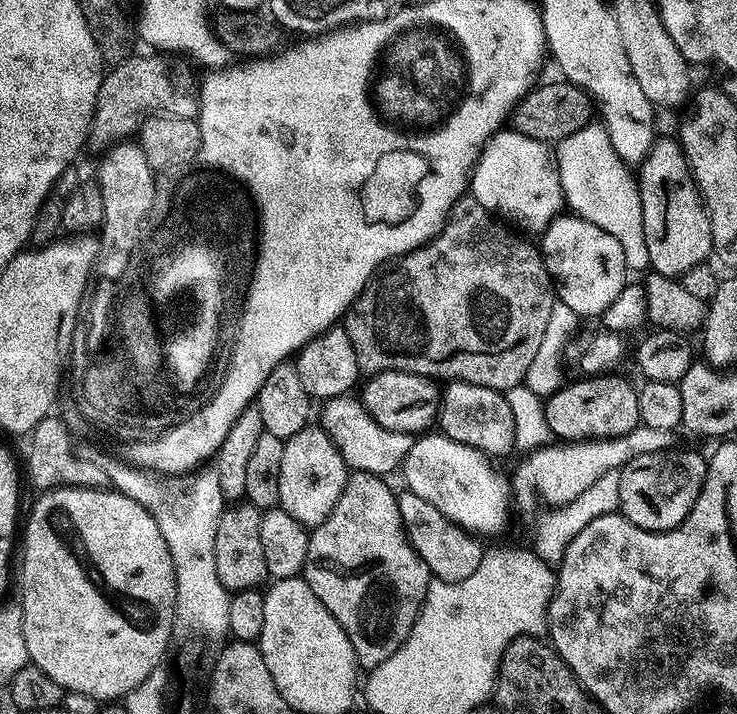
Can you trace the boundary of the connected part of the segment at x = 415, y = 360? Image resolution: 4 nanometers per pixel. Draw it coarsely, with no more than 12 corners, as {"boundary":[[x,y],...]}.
{"boundary":[[470,194],[342,317],[359,371],[524,384],[554,303]]}

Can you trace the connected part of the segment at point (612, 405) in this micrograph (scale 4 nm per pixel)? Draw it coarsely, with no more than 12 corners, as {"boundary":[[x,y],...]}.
{"boundary":[[620,376],[565,383],[544,400],[557,441],[613,440],[641,424]]}

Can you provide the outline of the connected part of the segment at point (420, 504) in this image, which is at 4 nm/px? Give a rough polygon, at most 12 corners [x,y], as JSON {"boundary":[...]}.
{"boundary":[[412,492],[398,499],[404,534],[435,579],[474,572],[479,539]]}

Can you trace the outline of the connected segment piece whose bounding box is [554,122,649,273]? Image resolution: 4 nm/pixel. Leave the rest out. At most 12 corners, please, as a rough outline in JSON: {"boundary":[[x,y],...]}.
{"boundary":[[593,122],[555,145],[565,205],[649,263],[640,185]]}

